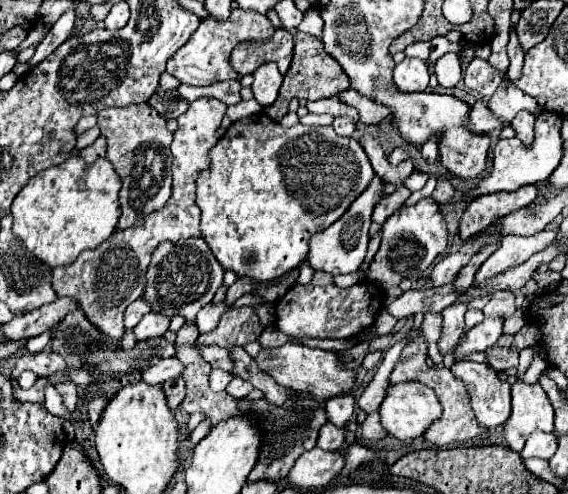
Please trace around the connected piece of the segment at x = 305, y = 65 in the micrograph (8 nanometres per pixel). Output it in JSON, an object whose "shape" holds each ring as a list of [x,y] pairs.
{"shape":[[[298,32],[295,38],[291,67],[289,67],[289,71],[285,73],[283,85],[281,85],[281,89],[279,89],[279,97],[277,97],[277,101],[267,109],[267,115],[269,115],[271,119],[281,119],[281,117],[287,113],[289,101],[291,101],[293,97],[297,97],[297,99],[307,99],[307,101],[317,101],[317,99],[323,99],[323,97],[333,97],[333,95],[341,93],[341,91],[347,91],[347,89],[349,89],[349,77],[345,75],[345,71],[341,69],[341,65],[339,65],[333,57],[329,57],[329,55],[325,53],[321,40],[312,35]]]}

